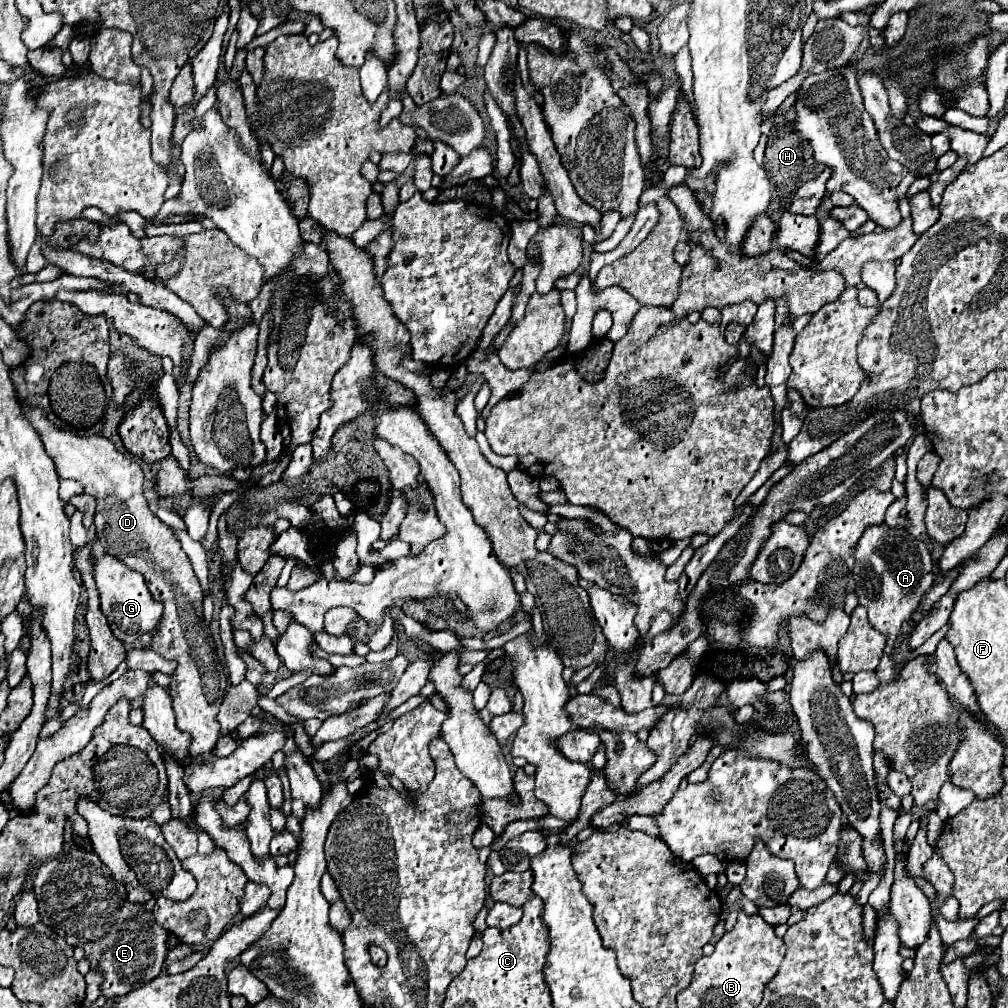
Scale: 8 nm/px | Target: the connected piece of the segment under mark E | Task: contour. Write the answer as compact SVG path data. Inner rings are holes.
M68 845L62 855L40 863L34 875L34 893L40 921L64 937L68 945L82 947L90 969L102 973L106 999L122 997L162 973L168 955L168 931L156 923L152 911L144 909L142 917L142 905L128 901L126 887L108 873L94 851Z

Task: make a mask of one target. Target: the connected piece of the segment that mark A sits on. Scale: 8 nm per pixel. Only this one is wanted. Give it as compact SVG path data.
M880 523L864 529L860 541L856 543L852 577L856 581L856 593L860 605L866 605L868 609L870 625L888 635L888 645L876 669L876 675L880 683L890 683L892 679L898 677L898 669L894 669L894 661L902 661L904 657L910 657L908 641L904 641L904 649L900 649L896 657L888 657L888 653L892 653L892 641L896 639L896 633L900 633L900 625L908 621L908 617L912 617L924 593L934 585L934 561L930 557L926 543L912 537L908 529L898 529L898 527L892 529L886 523Z

